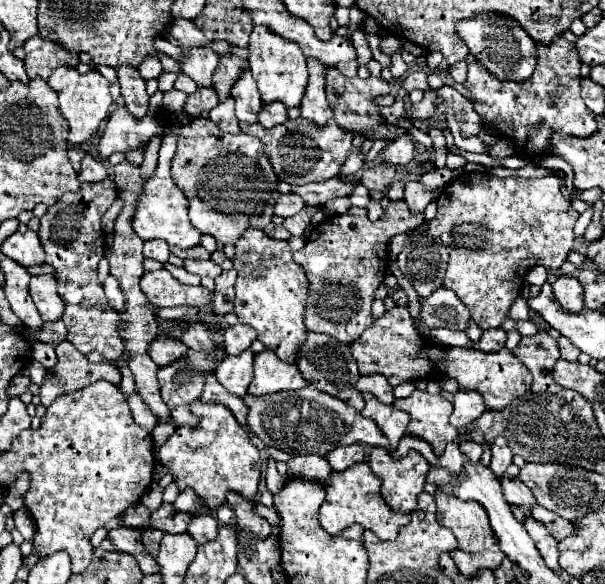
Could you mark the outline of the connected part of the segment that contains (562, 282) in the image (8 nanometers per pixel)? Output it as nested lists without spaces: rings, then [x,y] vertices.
[[[558,276],[552,284],[554,296],[566,312],[580,312],[584,308],[584,288],[574,276]]]

